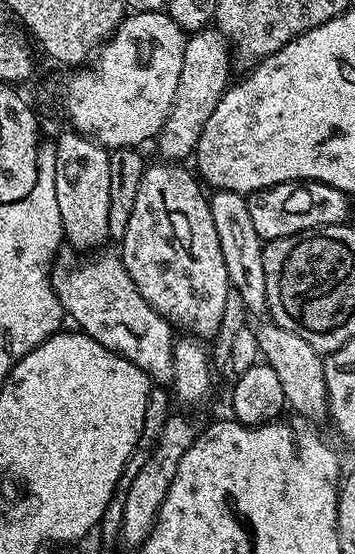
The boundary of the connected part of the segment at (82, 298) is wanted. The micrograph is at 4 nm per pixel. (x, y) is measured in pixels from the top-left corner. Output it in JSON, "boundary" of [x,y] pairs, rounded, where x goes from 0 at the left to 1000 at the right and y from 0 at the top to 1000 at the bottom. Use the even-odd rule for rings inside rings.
{"boundary":[[[203,449],[166,455],[163,478],[144,484],[141,502],[189,574],[206,576],[234,603],[389,659],[431,693],[482,693],[490,673],[485,585],[423,552],[400,529],[389,529],[389,514],[377,514],[366,493],[355,493],[335,458],[282,458],[293,457],[228,464]]]}

